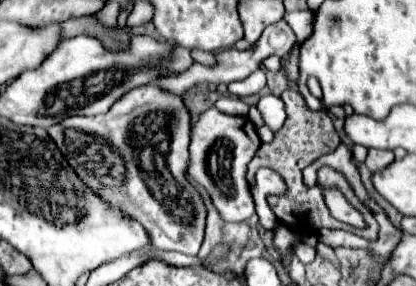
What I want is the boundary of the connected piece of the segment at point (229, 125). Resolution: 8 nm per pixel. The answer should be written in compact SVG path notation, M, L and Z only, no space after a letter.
M215 106L201 112L197 120L191 124L189 178L205 186L223 220L227 220L229 214L255 214L245 174L247 164L255 156L259 144L261 140L251 120L247 120L245 116L227 116L219 112Z

